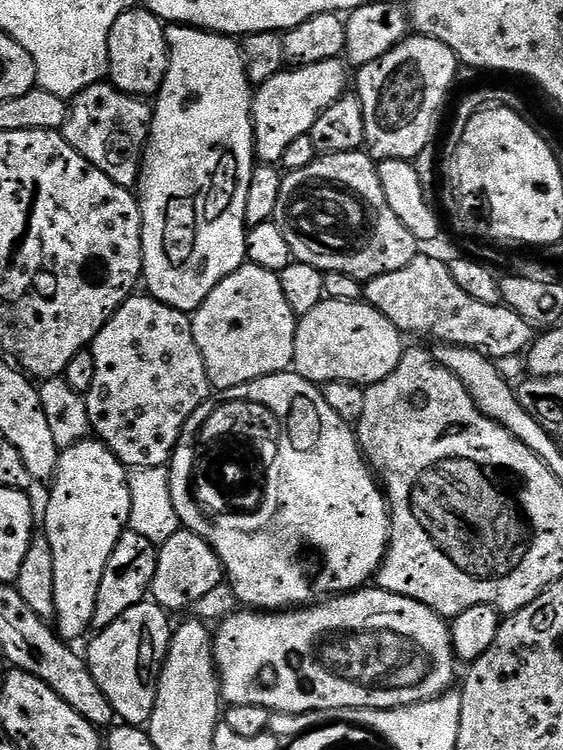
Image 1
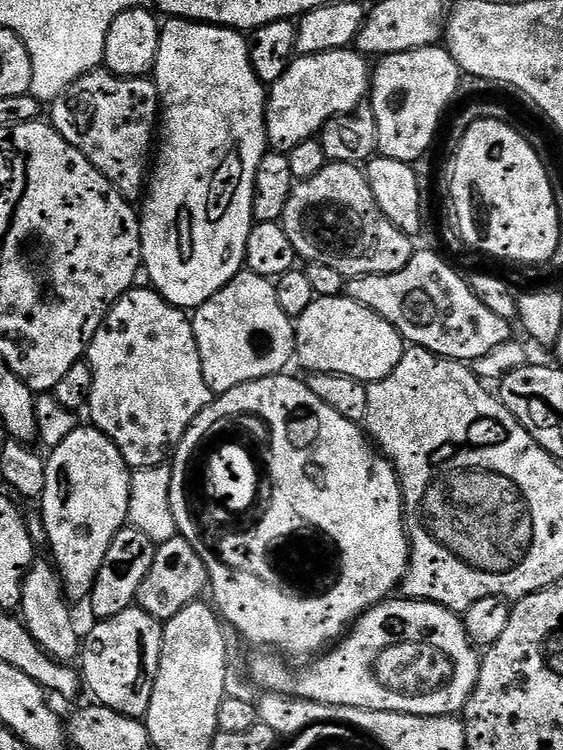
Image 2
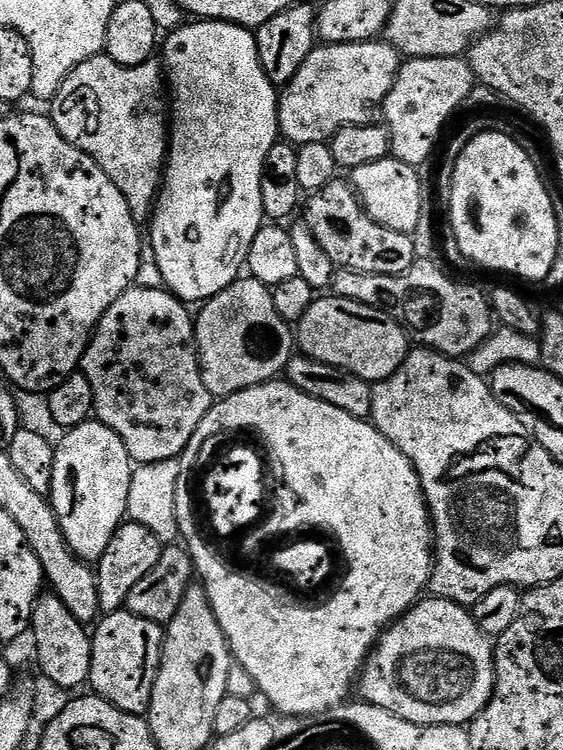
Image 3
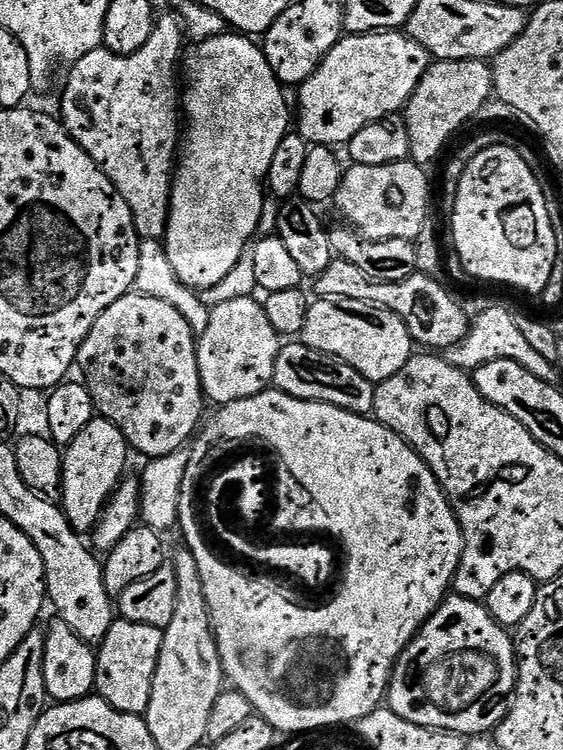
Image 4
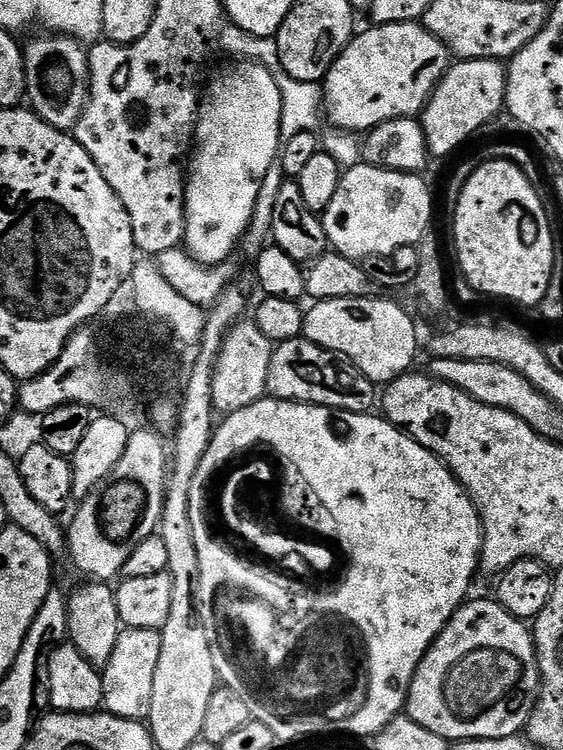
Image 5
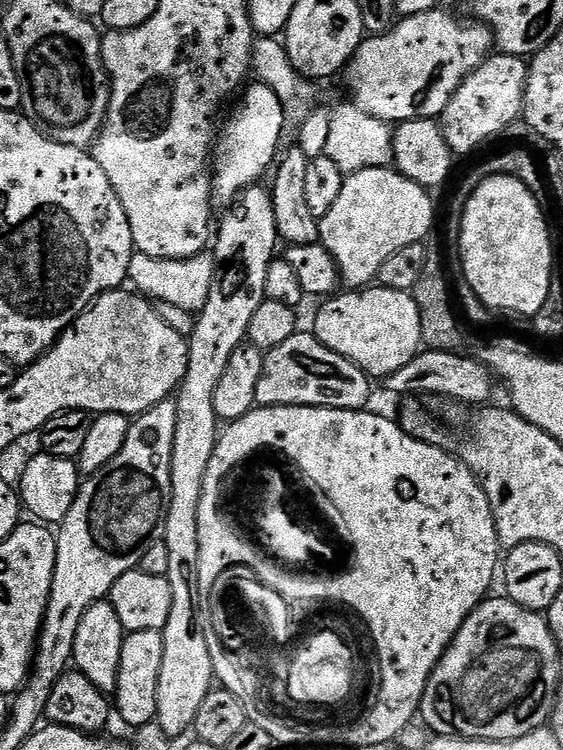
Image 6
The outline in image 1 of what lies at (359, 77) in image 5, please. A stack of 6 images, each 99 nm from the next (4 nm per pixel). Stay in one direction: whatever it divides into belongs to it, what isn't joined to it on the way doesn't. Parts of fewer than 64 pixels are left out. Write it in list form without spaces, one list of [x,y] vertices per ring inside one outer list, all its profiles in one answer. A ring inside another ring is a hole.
[[[337,58],[326,62],[314,62],[289,67],[283,72],[274,74],[265,84],[255,89],[252,97],[252,125],[254,126],[254,142],[256,143],[255,159],[261,164],[279,165],[282,154],[286,154],[286,146],[297,138],[309,135],[318,122],[318,118],[334,102],[338,102],[340,96],[345,95],[350,88],[350,72],[343,59]]]

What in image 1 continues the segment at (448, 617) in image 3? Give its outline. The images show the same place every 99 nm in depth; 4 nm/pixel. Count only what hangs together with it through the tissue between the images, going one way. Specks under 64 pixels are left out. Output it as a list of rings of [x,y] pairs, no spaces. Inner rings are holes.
[[[375,586],[357,588],[355,592],[345,592],[339,596],[330,596],[319,602],[313,602],[307,606],[292,606],[287,610],[237,610],[233,612],[232,615],[226,616],[223,620],[219,621],[217,628],[220,629],[215,629],[212,638],[212,658],[216,665],[216,673],[220,675],[221,697],[223,697],[228,704],[237,704],[238,706],[266,706],[273,714],[297,716],[303,712],[313,712],[314,710],[322,710],[325,712],[326,710],[346,710],[347,708],[405,708],[411,704],[433,700],[435,696],[443,696],[445,692],[449,691],[449,689],[453,687],[452,679],[455,678],[456,667],[458,667],[456,651],[452,648],[450,624],[445,617],[439,616],[437,612],[430,610],[430,606],[426,606],[422,602],[414,602],[414,598],[399,596],[398,594],[387,592],[386,590],[382,590],[381,588],[377,588]]]

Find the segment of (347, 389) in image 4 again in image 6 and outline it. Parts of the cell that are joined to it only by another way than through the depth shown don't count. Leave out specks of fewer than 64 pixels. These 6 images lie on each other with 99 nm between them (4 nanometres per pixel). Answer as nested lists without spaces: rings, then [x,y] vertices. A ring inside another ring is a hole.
[[[297,330],[282,346],[267,349],[262,376],[258,378],[257,405],[273,408],[279,404],[311,408],[341,408],[355,412],[369,407],[373,381],[354,362],[334,354],[311,331]]]

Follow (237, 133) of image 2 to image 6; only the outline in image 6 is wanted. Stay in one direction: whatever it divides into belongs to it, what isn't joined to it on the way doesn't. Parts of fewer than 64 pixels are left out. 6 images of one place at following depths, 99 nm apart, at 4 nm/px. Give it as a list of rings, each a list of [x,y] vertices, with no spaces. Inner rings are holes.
[[[256,82],[246,92],[239,97],[240,105],[233,110],[228,125],[225,128],[223,125],[214,148],[212,195],[217,205],[231,205],[244,189],[253,187],[259,181],[256,179],[268,167],[269,171],[277,163],[278,153],[281,151],[280,135],[286,129],[283,103],[274,90],[263,82]]]

